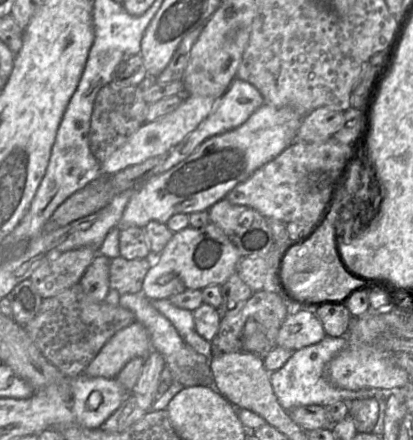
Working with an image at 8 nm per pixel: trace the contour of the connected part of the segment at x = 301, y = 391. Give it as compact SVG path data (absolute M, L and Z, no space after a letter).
M325 336L321 341L316 344L305 346L301 349L293 351L290 358L286 363L276 371L270 372L269 380L272 386L273 392L277 398L279 405L286 411L304 405L320 405L327 406L337 401L351 402L356 399L366 398L380 398L385 397L385 411L386 411L386 394L389 391L382 391L377 388L363 388L359 390L348 390L333 386L326 376L327 364L343 349L347 346L347 339L345 336L341 337L330 337Z

